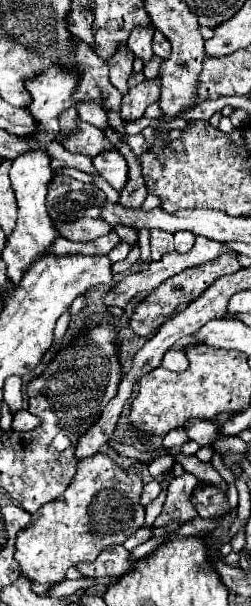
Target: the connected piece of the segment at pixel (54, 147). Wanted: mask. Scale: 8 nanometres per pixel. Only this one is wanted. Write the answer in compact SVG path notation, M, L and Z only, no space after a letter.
M58 140L48 142L48 148L46 150L50 154L50 164L54 166L54 170L56 168L62 168L62 166L70 166L70 168L78 168L78 170L82 170L86 174L96 174L90 158L80 156L80 154L72 154L72 152L66 152L64 146Z

